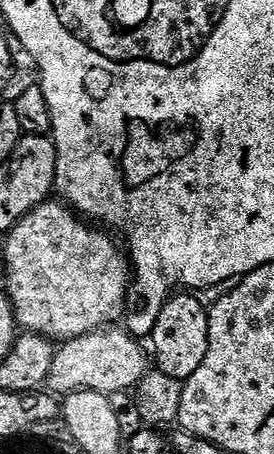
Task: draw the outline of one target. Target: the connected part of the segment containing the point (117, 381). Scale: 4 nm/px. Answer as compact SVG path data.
M102 327L88 333L82 337L76 337L70 341L64 342L56 350L51 363L51 371L47 382L48 392L54 395L68 395L71 393L82 393L84 389L87 391L95 391L106 395L114 395L113 393L125 393L136 390L137 385L146 375L150 368L151 361L141 350L142 342L136 337L132 337L124 328L121 327Z

